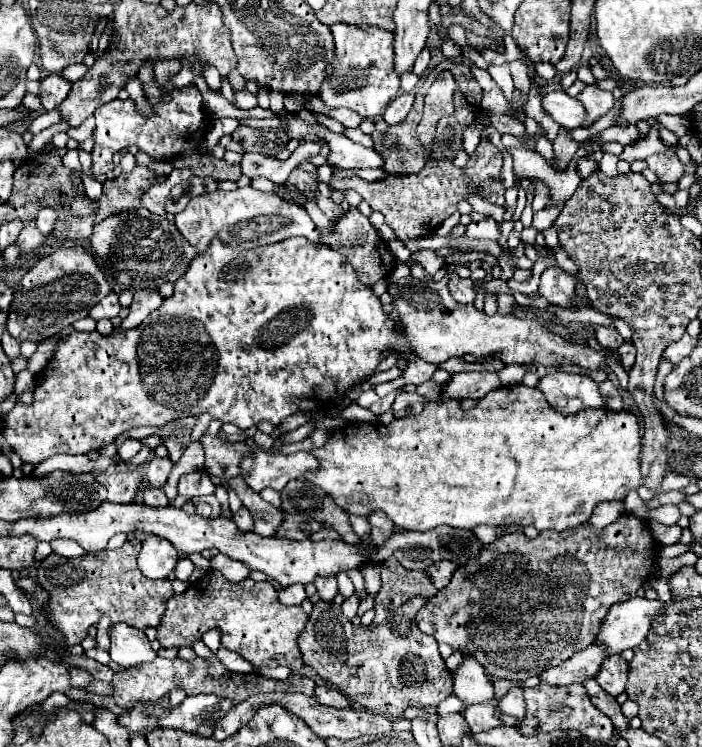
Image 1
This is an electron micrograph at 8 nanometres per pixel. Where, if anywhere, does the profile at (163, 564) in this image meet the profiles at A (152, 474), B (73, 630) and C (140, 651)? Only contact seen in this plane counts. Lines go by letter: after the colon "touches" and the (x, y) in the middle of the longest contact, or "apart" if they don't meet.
A: apart
B: touches (140, 569)
C: apart

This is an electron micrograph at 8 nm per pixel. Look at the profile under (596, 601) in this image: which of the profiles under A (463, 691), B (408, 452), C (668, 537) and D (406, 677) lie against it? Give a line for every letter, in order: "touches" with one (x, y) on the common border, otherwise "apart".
A: touches (478, 663)
B: touches (564, 530)
C: touches (650, 534)
D: touches (420, 629)

